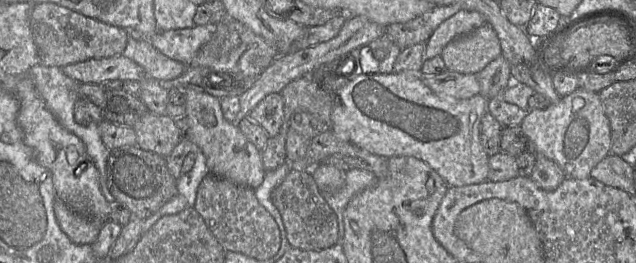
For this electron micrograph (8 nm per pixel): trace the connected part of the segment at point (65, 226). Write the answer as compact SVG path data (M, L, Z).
M57 197L54 200L54 214L61 230L77 245L92 245L104 223L74 213Z

